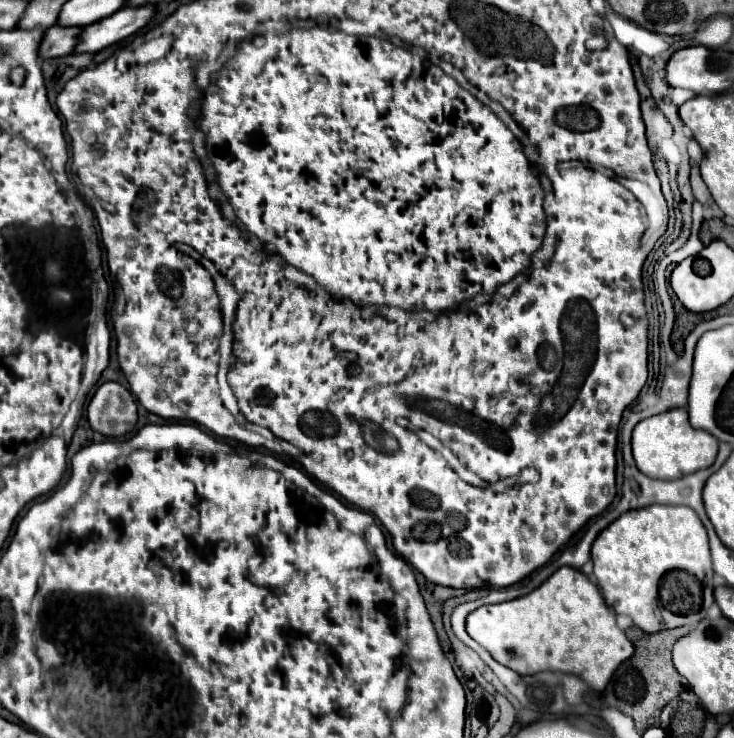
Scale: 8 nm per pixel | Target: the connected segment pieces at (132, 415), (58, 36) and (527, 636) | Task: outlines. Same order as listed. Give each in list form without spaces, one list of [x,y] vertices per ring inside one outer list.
[[[104,383],[88,405],[88,421],[92,429],[102,435],[126,435],[138,421],[138,409],[132,393],[120,383]]]
[[[52,25],[46,31],[46,37],[42,41],[42,57],[62,57],[74,53],[78,45],[78,37],[84,27],[62,27],[62,25]]]
[[[560,567],[540,587],[536,587],[532,593],[528,593],[524,597],[496,603],[496,605],[478,607],[476,611],[472,611],[468,615],[466,631],[498,663],[514,669],[518,675],[534,675],[540,671],[572,673],[572,675],[578,675],[580,679],[584,679],[596,691],[602,691],[608,685],[612,673],[618,669],[618,665],[634,653],[630,639],[616,625],[616,615],[604,603],[598,587],[584,573],[580,573],[574,567]]]

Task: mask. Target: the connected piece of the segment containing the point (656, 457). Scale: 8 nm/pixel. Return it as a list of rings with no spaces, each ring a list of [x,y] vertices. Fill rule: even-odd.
[[[670,409],[660,415],[642,419],[632,431],[632,451],[636,467],[654,479],[678,479],[690,475],[702,467],[710,467],[718,453],[718,441],[706,433],[698,431],[688,421],[686,409]]]

